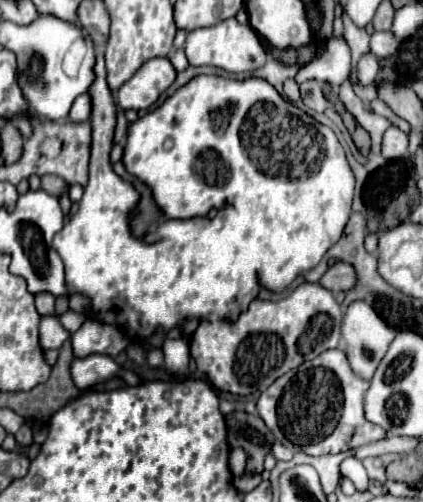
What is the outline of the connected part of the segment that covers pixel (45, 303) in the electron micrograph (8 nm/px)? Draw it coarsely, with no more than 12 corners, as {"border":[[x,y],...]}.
{"border":[[51,293],[35,297],[37,313],[59,317]]}

